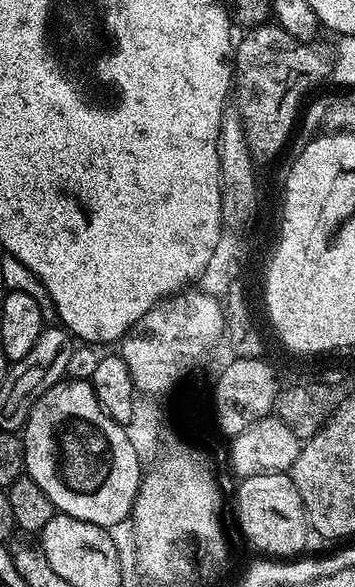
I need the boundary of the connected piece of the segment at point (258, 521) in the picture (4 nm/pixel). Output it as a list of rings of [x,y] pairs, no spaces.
[[[260,472],[258,476],[245,476],[242,481],[237,488],[237,524],[242,534],[261,551],[258,553],[269,558],[293,558],[304,553],[311,529],[292,475]]]

